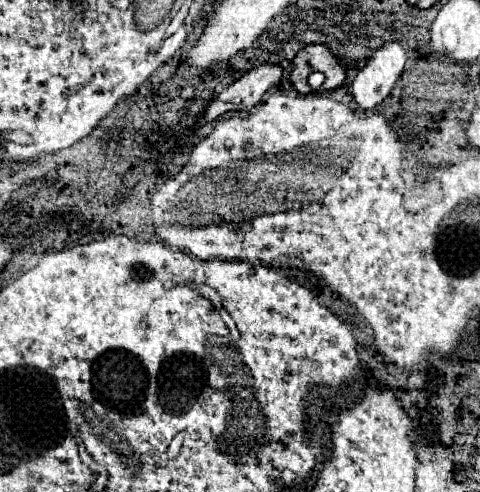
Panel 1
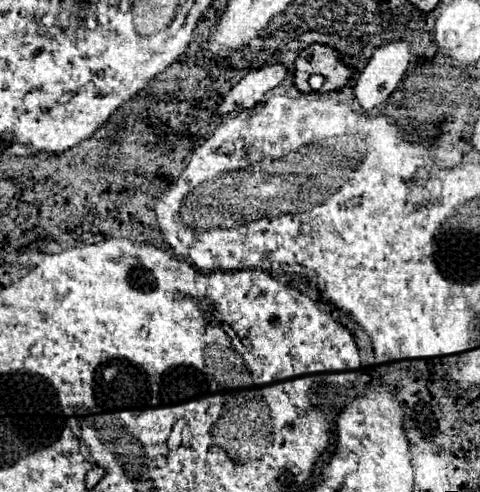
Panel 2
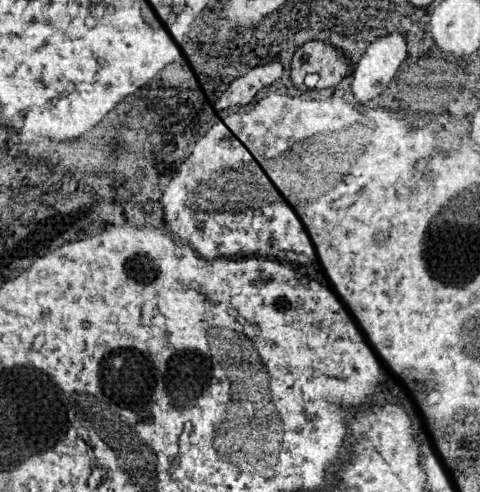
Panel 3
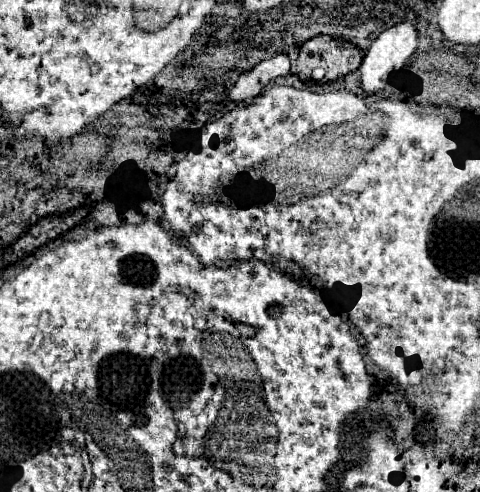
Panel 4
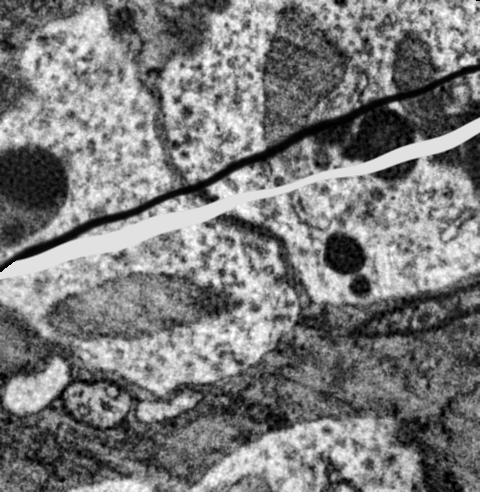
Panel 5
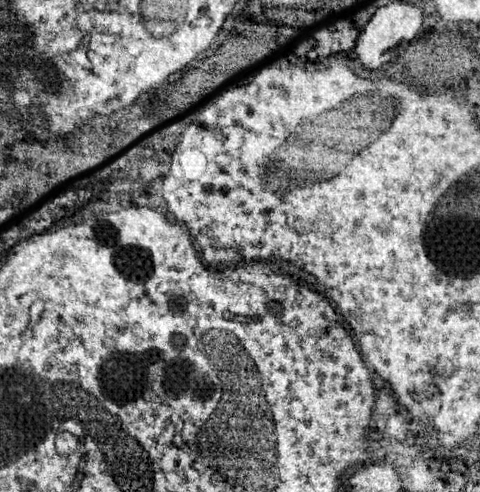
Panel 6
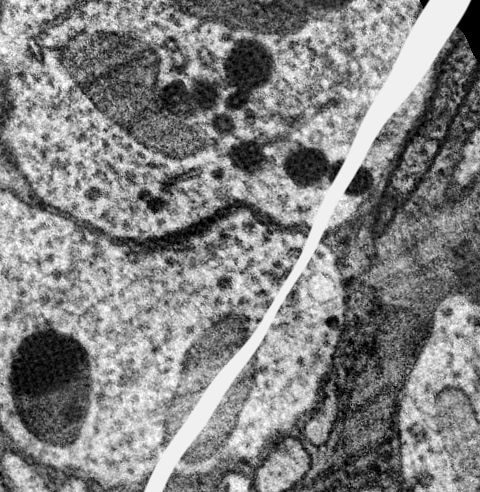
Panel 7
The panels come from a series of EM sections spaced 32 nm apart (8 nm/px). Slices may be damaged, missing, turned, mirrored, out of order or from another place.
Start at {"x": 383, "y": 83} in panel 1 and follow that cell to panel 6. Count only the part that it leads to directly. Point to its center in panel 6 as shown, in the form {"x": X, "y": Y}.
{"x": 396, "y": 24}

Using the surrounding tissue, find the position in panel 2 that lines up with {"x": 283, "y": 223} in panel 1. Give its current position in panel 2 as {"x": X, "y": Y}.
{"x": 284, "y": 229}

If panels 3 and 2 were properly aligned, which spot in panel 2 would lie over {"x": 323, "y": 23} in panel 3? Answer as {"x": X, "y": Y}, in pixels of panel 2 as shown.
{"x": 328, "y": 23}

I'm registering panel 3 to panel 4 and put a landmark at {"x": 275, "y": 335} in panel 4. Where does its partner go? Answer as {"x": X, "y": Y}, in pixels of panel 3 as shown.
{"x": 283, "y": 330}

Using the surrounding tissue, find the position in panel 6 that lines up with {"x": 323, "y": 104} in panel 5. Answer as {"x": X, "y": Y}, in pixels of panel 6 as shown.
{"x": 209, "y": 410}

